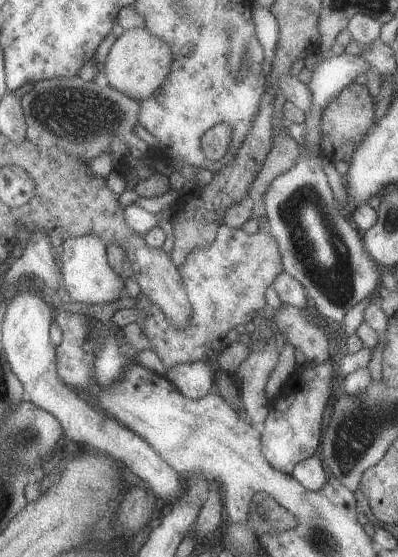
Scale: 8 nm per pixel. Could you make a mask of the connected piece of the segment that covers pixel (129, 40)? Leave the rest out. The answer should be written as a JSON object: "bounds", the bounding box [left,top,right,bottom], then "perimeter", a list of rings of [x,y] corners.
{"bounds":[103,27,175,101],"perimeter":[[[147,27],[133,28],[133,30],[123,31],[112,44],[103,70],[104,82],[127,96],[142,101],[162,89],[168,76],[172,74],[173,62],[175,62],[173,50],[165,40],[161,40]]]}

